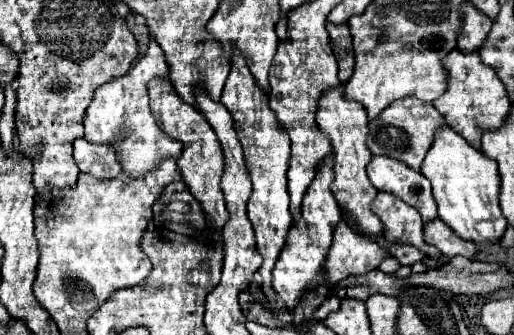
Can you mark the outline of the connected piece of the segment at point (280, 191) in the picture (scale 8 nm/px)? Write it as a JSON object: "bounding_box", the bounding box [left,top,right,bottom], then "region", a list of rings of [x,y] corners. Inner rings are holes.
{"bounding_box":[220,56,292,306],"region":[[[232,56],[232,68],[226,78],[220,102],[232,112],[234,116],[234,128],[240,138],[246,166],[252,178],[252,196],[248,202],[248,218],[254,226],[256,234],[256,248],[260,256],[264,258],[262,268],[258,270],[264,278],[262,290],[272,306],[280,306],[280,300],[276,292],[272,290],[272,268],[286,244],[286,234],[292,224],[292,216],[288,210],[288,190],[286,190],[286,168],[290,160],[290,140],[280,122],[276,120],[276,114],[268,106],[268,94],[259,88],[256,80],[252,80],[252,74],[248,72],[248,66],[244,64],[244,56]]]}

